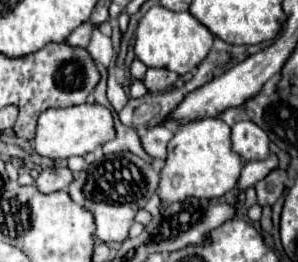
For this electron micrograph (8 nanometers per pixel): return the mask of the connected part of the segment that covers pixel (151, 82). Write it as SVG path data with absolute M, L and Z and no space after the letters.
M148 68L146 72L146 78L144 78L144 84L148 88L148 92L156 94L156 92L162 92L166 88L170 88L180 76L176 72L170 72L166 68Z

